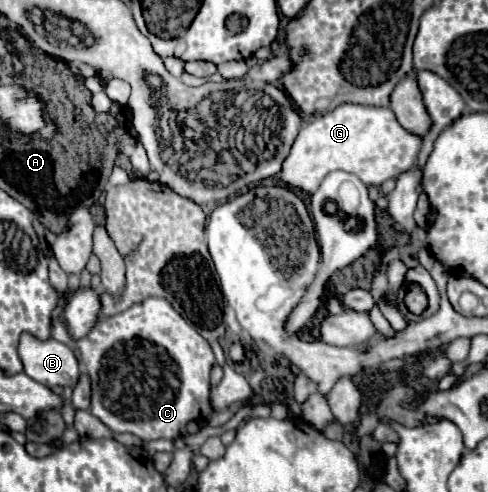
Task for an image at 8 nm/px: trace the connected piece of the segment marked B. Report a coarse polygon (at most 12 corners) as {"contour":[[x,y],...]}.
{"contour":[[22,335],[24,373],[46,387],[76,387],[74,351]]}

